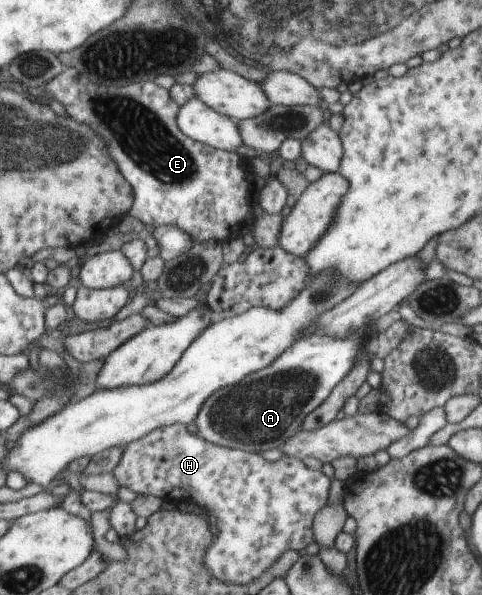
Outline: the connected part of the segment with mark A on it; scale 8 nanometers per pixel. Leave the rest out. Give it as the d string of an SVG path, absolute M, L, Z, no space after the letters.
M371 321L347 337L329 337L320 332L303 336L271 365L245 377L239 384L213 393L195 421L197 433L213 445L249 453L280 449L300 429L303 417L319 408L332 389L349 375L361 353L374 346L379 333L375 321Z

